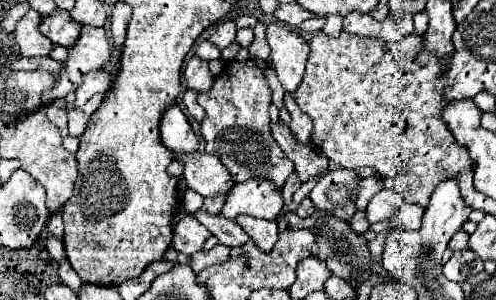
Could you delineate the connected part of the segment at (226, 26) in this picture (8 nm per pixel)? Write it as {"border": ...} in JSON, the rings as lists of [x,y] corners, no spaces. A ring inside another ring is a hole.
{"border":[[[224,20],[216,24],[216,30],[210,36],[210,42],[214,42],[218,48],[226,48],[236,40],[236,22],[234,20]]]}

